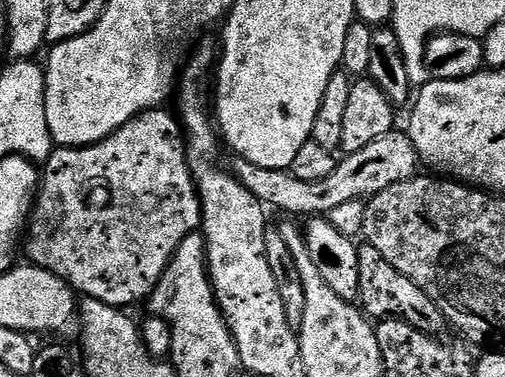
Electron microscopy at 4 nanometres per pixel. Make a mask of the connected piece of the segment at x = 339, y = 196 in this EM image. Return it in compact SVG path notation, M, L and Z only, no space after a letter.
M400 130L387 132L382 138L370 142L370 146L362 146L362 150L349 152L343 158L345 160L337 163L334 174L330 174L330 178L322 178L322 182L302 182L302 178L290 170L254 166L254 162L247 162L237 155L231 157L226 166L235 180L246 186L246 190L250 190L261 204L285 212L288 218L327 217L328 212L334 210L334 206L342 206L342 202L374 197L398 182L412 179L418 172L418 157L412 140Z

